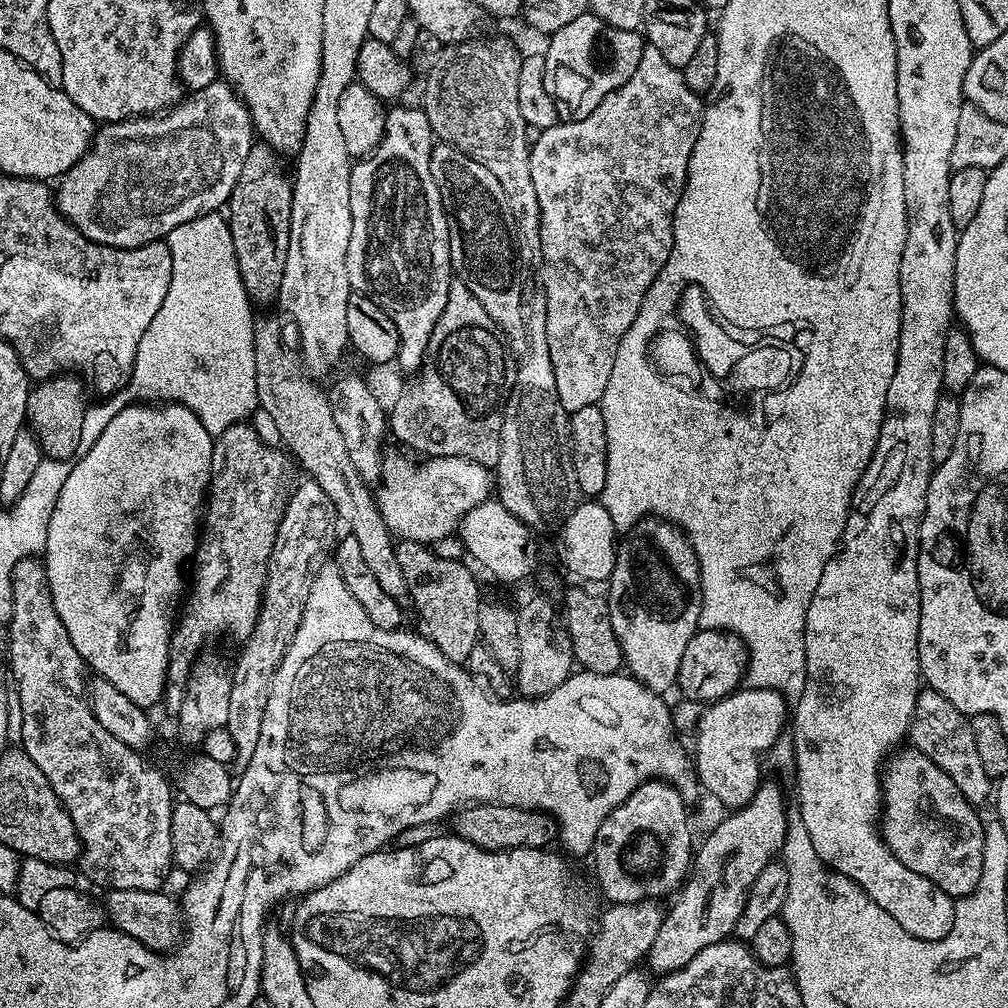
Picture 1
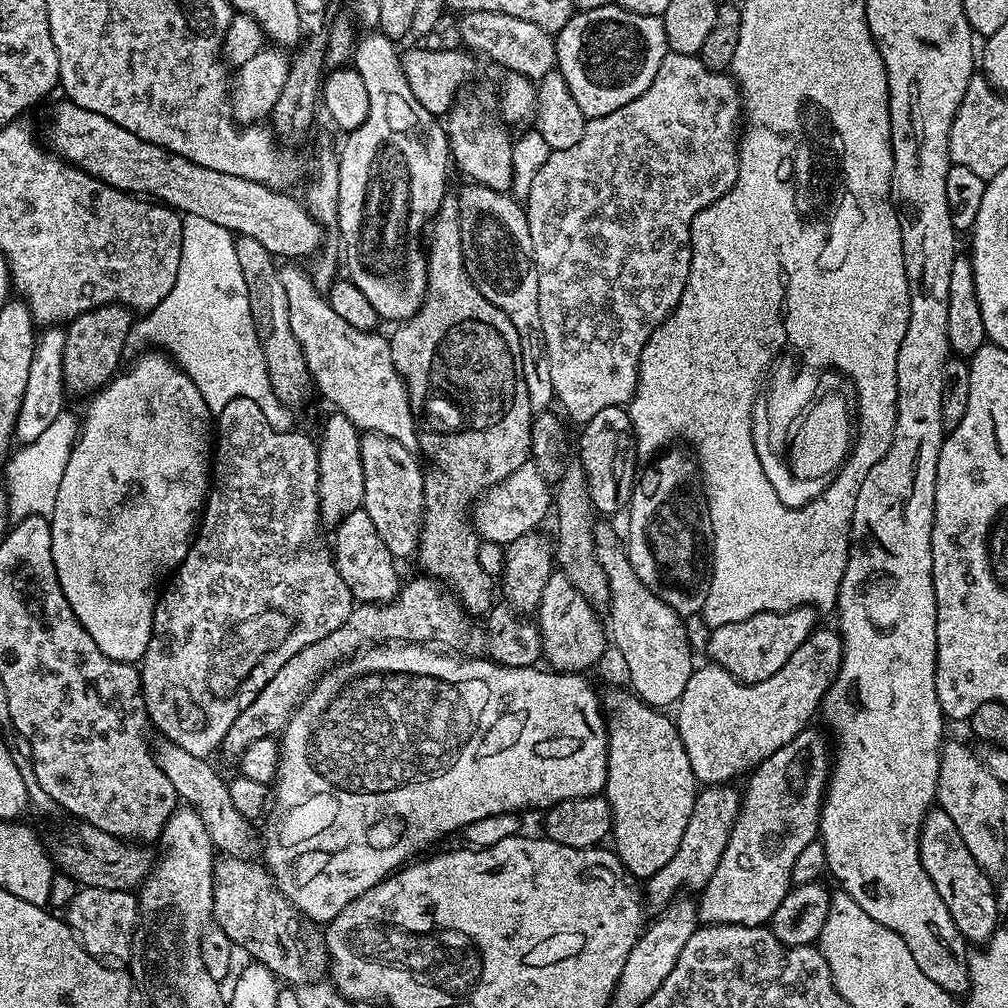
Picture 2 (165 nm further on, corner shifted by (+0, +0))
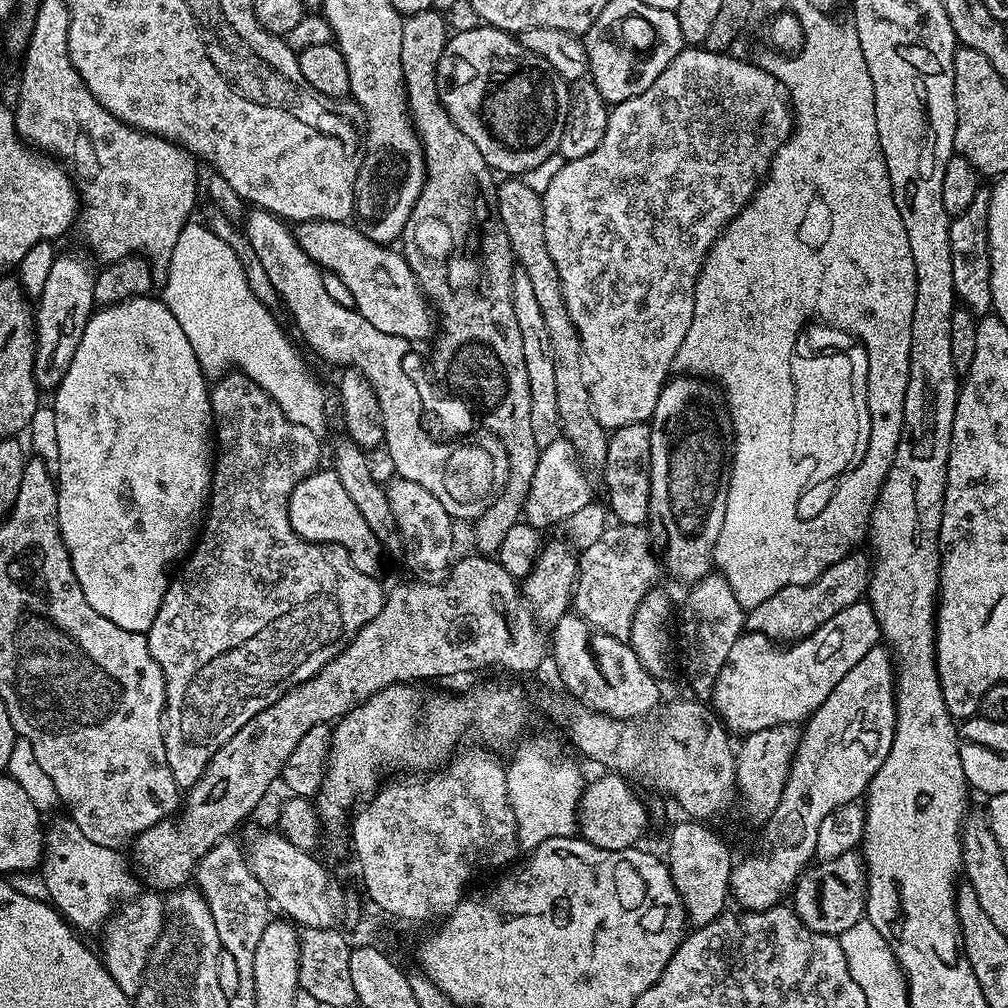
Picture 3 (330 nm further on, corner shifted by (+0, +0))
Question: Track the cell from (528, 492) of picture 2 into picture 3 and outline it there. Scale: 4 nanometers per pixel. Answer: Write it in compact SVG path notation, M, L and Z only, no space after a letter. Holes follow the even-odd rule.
M563 438L541 449L534 478L530 482L528 497L524 503L522 520L537 530L563 525L564 520L594 500L589 473L582 467L576 451Z

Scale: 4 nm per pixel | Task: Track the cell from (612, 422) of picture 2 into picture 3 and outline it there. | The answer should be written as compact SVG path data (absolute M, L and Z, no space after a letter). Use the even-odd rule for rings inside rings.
M651 423L627 424L621 428L611 429L606 446L606 462L602 479L604 488L608 491L606 499L607 511L622 524L643 525L648 518L648 503L650 502L650 434Z

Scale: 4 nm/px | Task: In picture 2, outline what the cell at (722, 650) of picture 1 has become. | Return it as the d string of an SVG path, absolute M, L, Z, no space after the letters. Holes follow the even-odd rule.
M805 606L792 608L789 612L759 612L742 622L718 626L707 633L707 659L743 684L766 682L766 678L778 674L794 650L798 650L798 646L805 644L809 636L817 631L816 616L818 612L815 607Z

